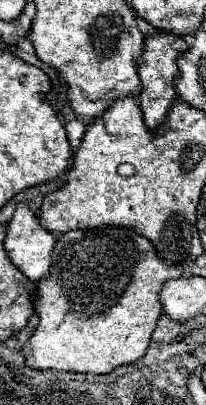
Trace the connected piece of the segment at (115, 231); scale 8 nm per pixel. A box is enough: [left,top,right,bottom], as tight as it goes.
[23,226,183,374]

